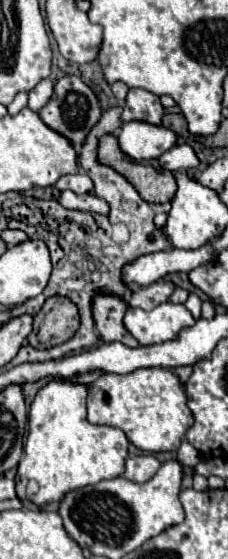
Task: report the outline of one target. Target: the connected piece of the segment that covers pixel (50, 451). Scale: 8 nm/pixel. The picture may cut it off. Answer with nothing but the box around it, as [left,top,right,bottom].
[16,380,128,506]

